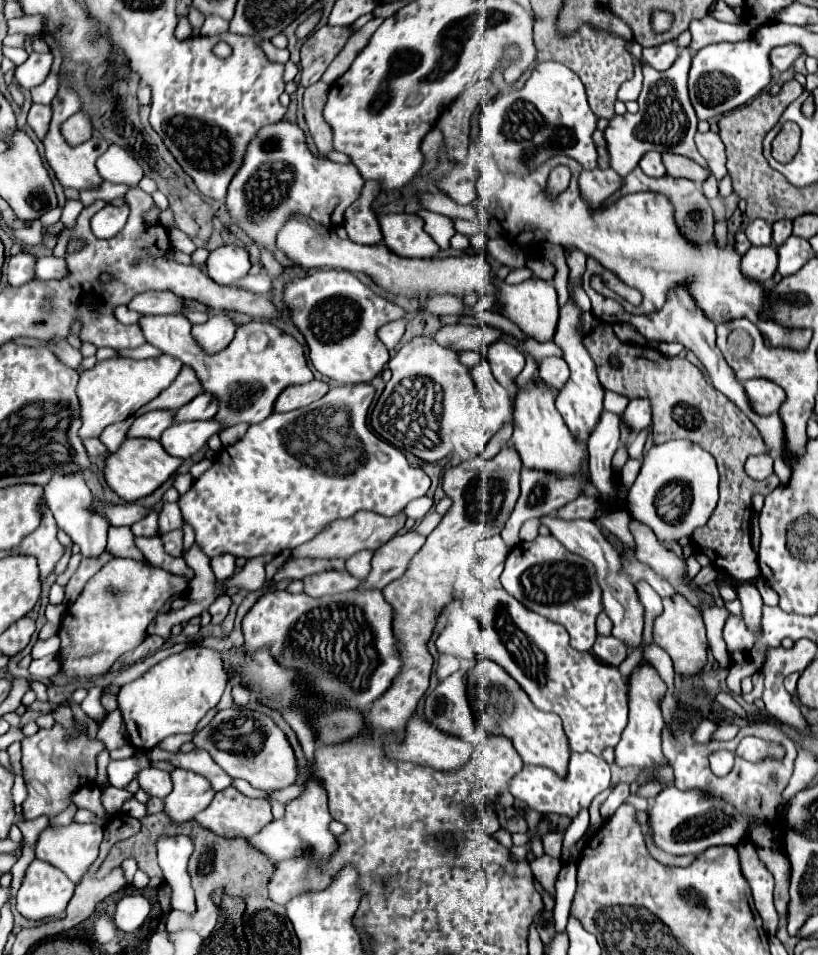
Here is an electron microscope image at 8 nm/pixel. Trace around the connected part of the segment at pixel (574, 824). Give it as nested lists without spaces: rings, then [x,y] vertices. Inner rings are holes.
[[[582,808],[579,814],[572,819],[570,826],[564,832],[564,840],[562,847],[561,860],[562,864],[566,864],[570,857],[570,849],[582,838],[585,834],[590,822],[589,811]]]

